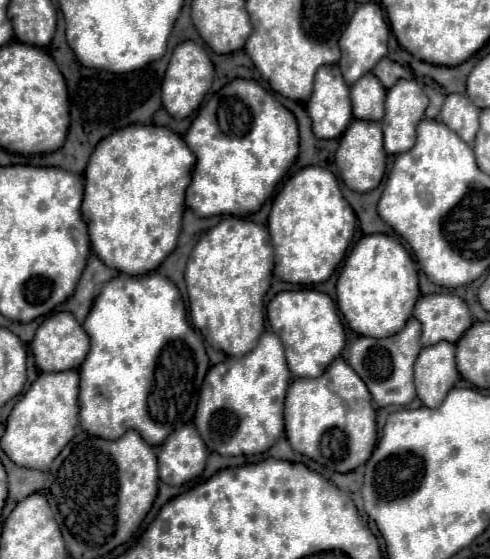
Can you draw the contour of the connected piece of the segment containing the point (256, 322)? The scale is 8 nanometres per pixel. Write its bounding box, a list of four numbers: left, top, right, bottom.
[184,216,274,356]

